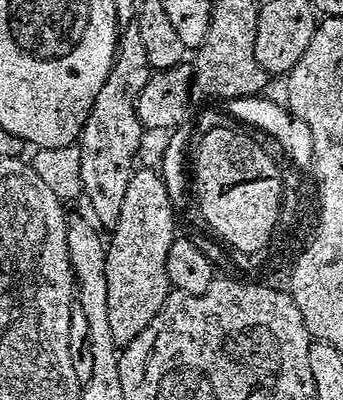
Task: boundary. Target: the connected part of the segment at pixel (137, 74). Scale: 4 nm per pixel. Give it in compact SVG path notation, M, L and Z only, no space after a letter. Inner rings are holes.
M134 22L120 33L117 55L113 57L107 82L103 82L87 114L85 124L81 127L79 137L81 191L84 199L89 199L88 211L95 217L96 223L105 230L111 230L119 222L119 210L123 210L127 182L131 182L135 171L143 131L143 125L137 116L137 96L141 88L147 86L150 75L151 67L146 47L140 38L139 26Z

